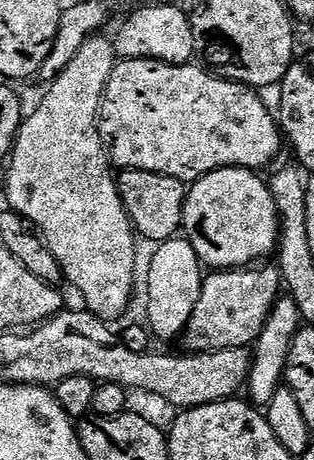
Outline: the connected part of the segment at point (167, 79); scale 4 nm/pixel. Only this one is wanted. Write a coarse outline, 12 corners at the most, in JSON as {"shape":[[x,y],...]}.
{"shape":[[117,62],[100,138],[117,168],[191,185],[263,172],[282,132],[253,88]]}

